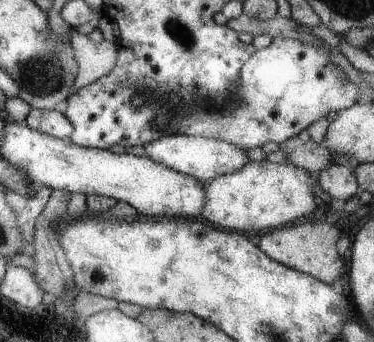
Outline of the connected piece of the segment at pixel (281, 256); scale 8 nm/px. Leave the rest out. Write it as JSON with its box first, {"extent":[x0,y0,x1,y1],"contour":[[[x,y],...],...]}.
{"extent":[258,222,346,285],"contour":[[[302,222],[293,225],[276,228],[274,232],[268,232],[266,235],[262,234],[258,248],[272,260],[309,274],[322,282],[332,285],[336,280],[340,280],[346,272],[346,264],[337,247],[340,231],[326,222]]]}

